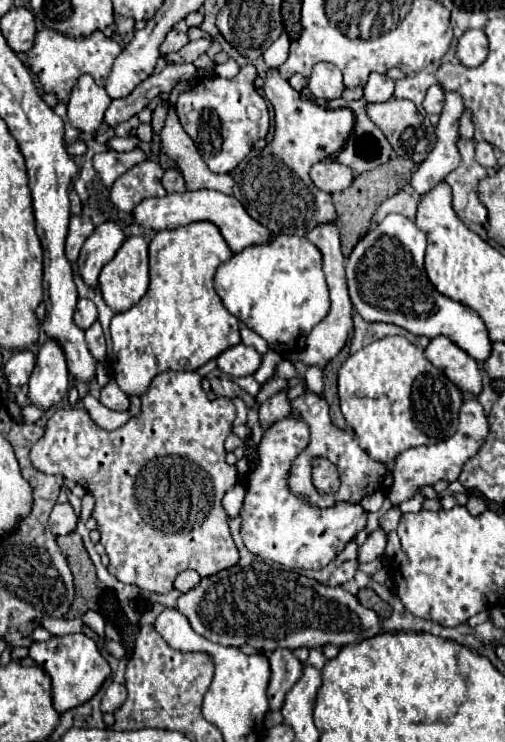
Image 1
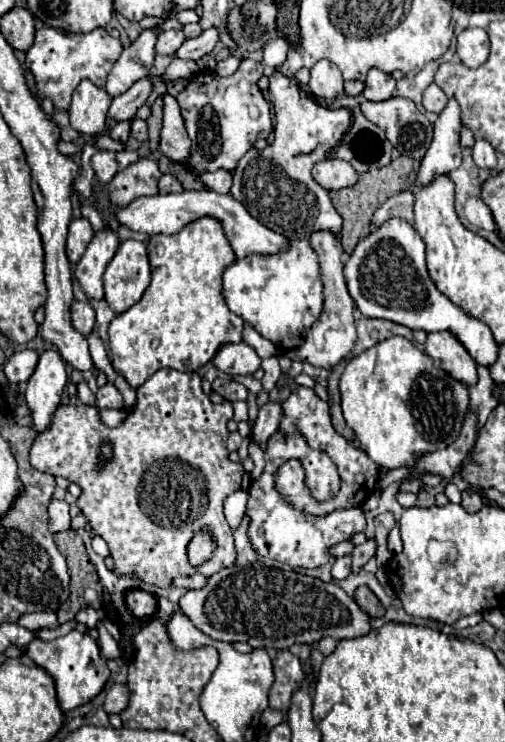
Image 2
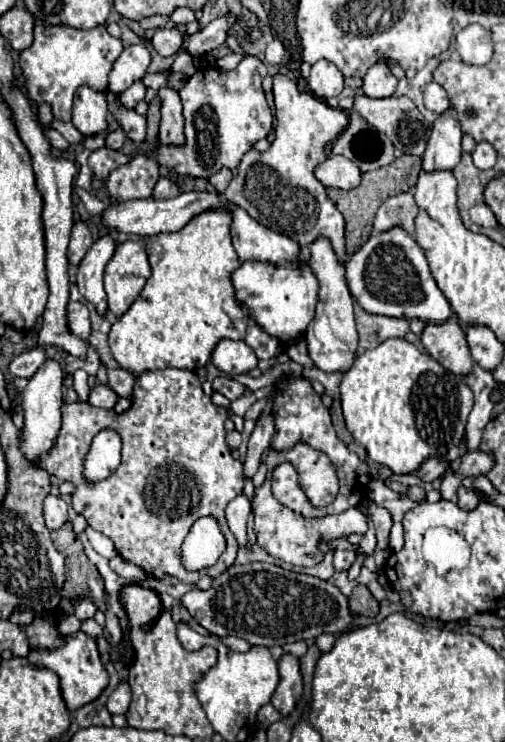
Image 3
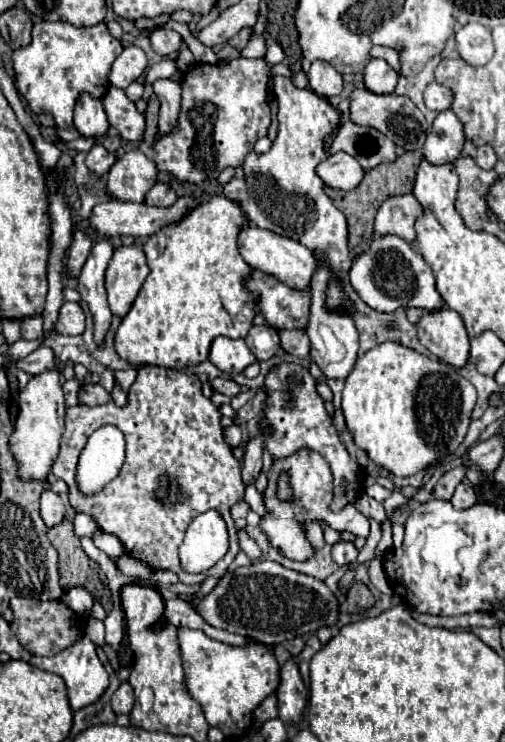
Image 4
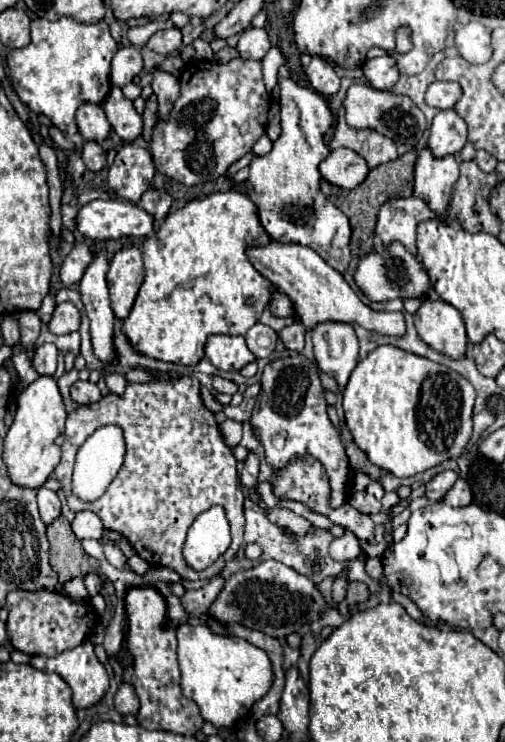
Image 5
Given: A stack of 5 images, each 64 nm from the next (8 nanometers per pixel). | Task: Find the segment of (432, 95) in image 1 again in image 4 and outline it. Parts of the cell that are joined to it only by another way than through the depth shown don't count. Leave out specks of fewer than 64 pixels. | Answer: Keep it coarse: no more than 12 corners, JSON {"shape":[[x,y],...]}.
{"shape":[[438,82],[424,90],[424,102],[436,112],[448,110],[452,90]]}

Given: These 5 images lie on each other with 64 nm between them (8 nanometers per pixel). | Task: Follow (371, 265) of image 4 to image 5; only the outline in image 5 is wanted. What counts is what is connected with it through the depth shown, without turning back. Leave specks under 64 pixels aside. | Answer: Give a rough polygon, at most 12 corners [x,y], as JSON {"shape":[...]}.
{"shape":[[402,246],[370,252],[356,284],[374,302],[428,296],[428,274]]}

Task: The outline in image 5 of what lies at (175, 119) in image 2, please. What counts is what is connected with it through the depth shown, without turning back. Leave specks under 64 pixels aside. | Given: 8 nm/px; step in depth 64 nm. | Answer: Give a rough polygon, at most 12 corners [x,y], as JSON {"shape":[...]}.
{"shape":[[154,68],[152,90],[158,96],[160,118],[168,116],[176,96],[178,78]]}

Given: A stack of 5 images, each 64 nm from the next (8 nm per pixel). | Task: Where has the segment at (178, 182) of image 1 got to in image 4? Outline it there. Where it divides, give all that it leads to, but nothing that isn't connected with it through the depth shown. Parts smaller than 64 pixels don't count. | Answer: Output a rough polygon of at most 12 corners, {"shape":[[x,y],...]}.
{"shape":[[156,184],[144,196],[144,204],[166,208],[176,202],[168,184]]}

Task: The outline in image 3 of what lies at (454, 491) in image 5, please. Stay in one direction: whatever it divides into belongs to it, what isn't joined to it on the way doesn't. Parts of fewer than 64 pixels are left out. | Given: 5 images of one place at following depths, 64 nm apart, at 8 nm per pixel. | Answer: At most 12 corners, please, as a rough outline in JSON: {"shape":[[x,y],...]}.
{"shape":[[460,486],[458,504],[462,510],[472,510],[480,504],[474,490]]}

